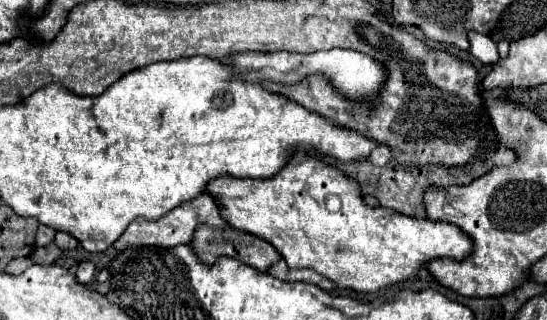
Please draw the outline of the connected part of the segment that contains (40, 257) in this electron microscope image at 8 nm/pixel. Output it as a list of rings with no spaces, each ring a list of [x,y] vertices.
[[[50,243],[50,245],[46,245],[46,247],[38,247],[32,255],[30,255],[30,259],[34,261],[34,263],[38,263],[38,265],[48,265],[48,263],[54,263],[54,261],[58,261],[62,257],[62,251],[54,245],[54,243]]]

